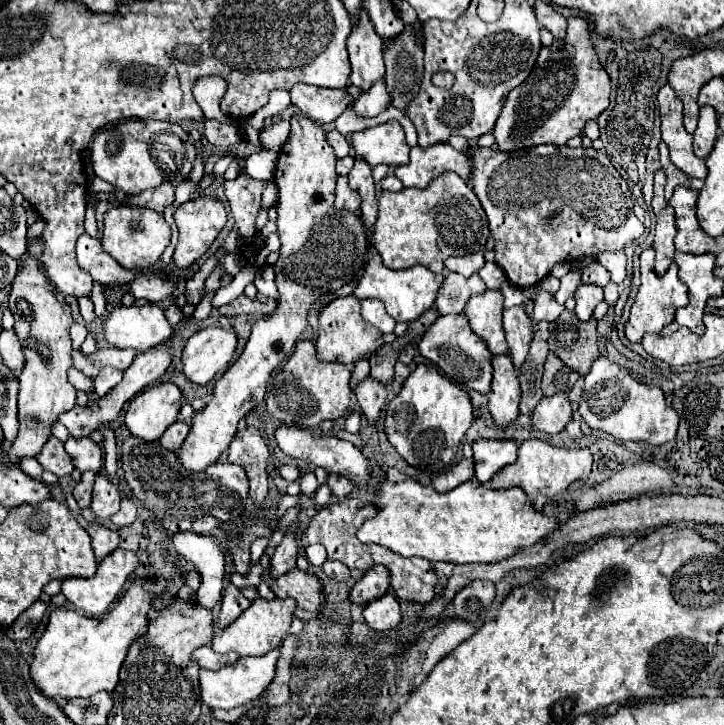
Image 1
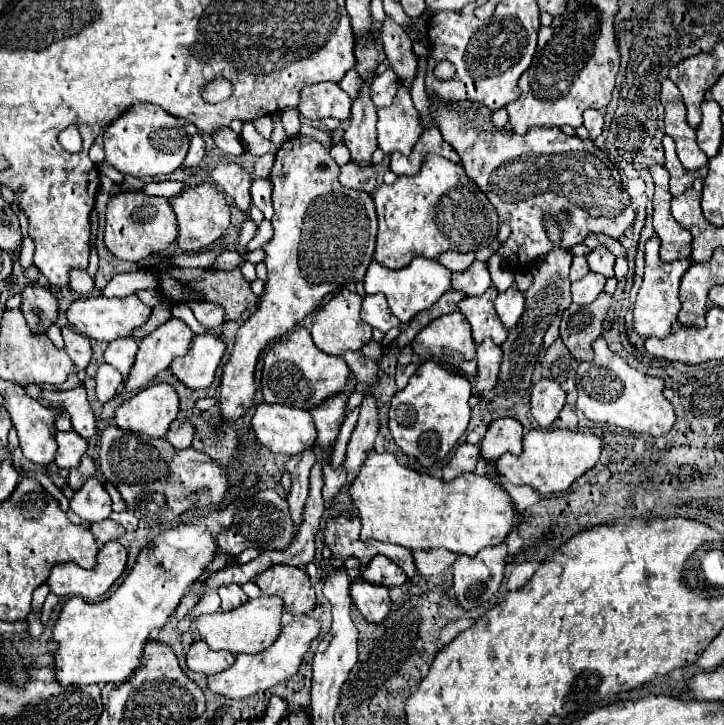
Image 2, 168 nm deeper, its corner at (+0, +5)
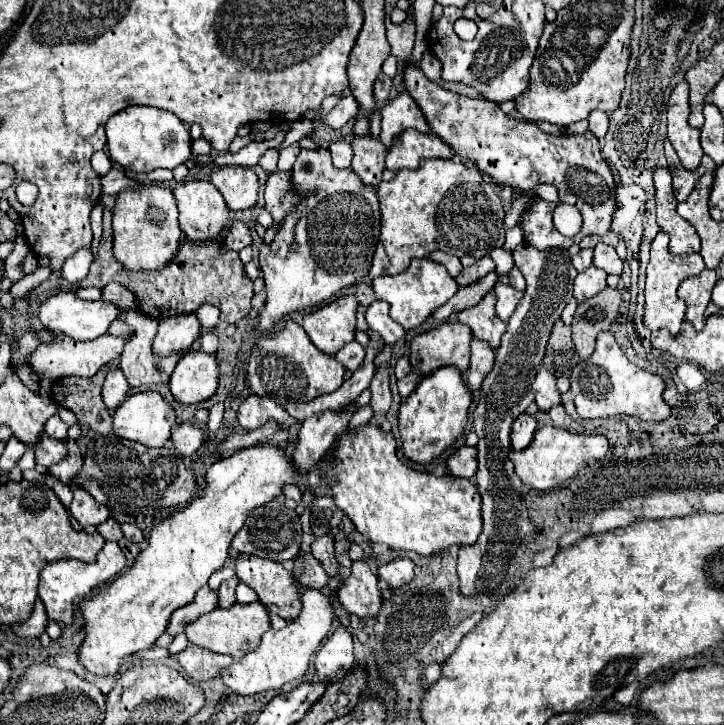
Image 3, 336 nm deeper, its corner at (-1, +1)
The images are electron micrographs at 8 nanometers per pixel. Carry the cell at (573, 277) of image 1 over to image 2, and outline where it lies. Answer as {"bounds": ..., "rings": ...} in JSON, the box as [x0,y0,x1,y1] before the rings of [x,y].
{"bounds":[571,256,589,282],"rings":[[[573,256],[573,266],[571,266],[571,282],[583,278],[585,274],[589,272],[589,264],[587,264],[587,258],[585,256]]]}

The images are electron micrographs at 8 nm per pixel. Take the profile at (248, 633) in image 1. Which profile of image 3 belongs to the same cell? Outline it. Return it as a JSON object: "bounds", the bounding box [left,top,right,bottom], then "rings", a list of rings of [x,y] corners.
{"bounds":[184,600,270,660],"rings":[[[256,600],[256,602],[250,602],[250,604],[238,604],[236,602],[228,610],[216,608],[208,614],[202,614],[198,620],[188,624],[184,632],[186,632],[186,636],[192,644],[208,648],[208,650],[218,652],[218,654],[228,654],[234,660],[238,660],[238,658],[246,656],[250,650],[254,650],[260,644],[260,638],[268,628],[270,628],[270,614]]]}

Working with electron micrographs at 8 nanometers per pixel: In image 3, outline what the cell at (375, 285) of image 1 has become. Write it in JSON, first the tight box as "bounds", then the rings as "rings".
{"bounds":[372,258,460,330],"rings":[[[416,258],[410,262],[410,266],[396,276],[380,276],[372,280],[372,288],[378,300],[384,300],[390,304],[390,316],[396,320],[402,328],[410,330],[420,326],[438,306],[448,302],[456,290],[460,288],[456,280],[446,272],[446,268],[434,260],[428,258]]]}

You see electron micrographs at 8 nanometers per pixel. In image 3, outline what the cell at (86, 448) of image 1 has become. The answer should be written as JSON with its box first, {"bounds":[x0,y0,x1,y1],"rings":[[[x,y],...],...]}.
{"bounds":[34,436,68,468],"rings":[[[42,436],[34,452],[36,452],[36,464],[50,468],[52,464],[58,464],[60,460],[64,460],[68,448],[62,440],[52,440],[50,436]]]}

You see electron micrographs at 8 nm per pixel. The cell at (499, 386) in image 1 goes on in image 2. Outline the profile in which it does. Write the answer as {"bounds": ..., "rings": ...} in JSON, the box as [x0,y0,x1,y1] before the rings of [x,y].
{"bounds":[477,340,501,390],"rings":[[[483,340],[481,344],[477,344],[477,388],[491,390],[495,386],[499,360],[501,348],[493,340]]]}

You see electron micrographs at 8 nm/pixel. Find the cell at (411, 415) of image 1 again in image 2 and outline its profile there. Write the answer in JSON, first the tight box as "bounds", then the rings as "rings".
{"bounds":[389,362,471,466],"rings":[[[425,362],[409,378],[409,384],[399,390],[389,408],[389,430],[395,444],[409,456],[415,456],[423,466],[433,466],[443,460],[469,424],[471,384],[459,374],[451,374],[435,362]]]}

